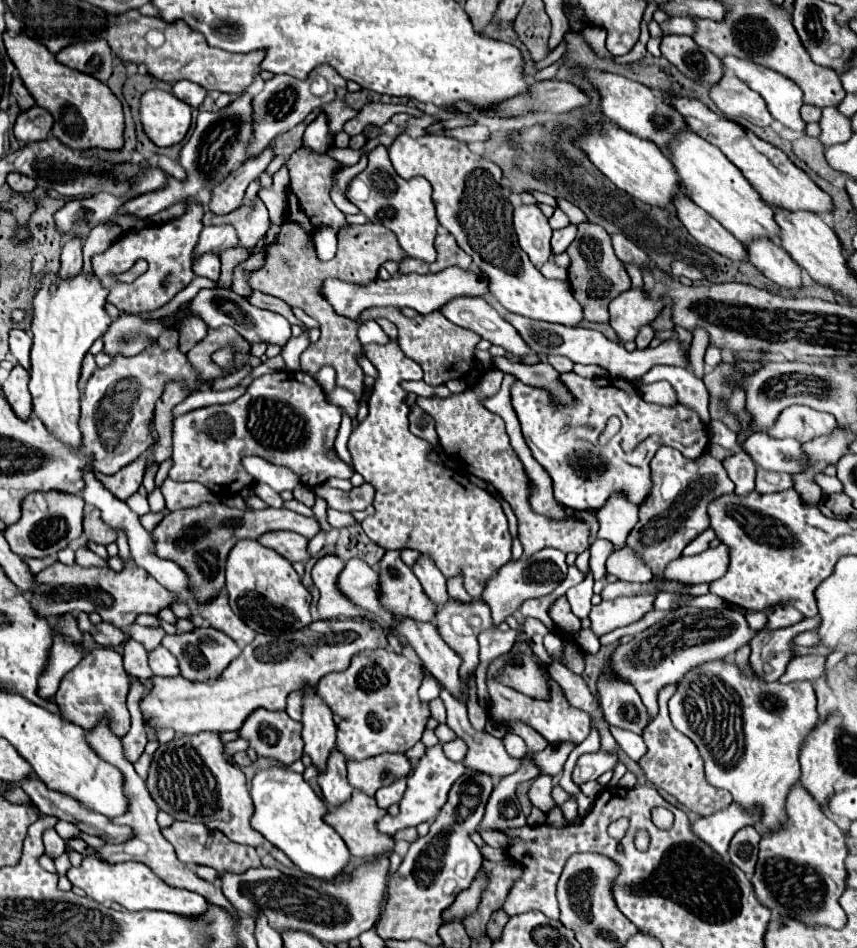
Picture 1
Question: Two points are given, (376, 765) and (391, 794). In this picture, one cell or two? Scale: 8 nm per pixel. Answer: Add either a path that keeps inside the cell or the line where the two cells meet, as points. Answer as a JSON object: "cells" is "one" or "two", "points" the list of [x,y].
{"cells":"two","points":[[374,797],[379,788],[391,784],[393,780],[396,780],[396,777],[409,773],[410,762]]}

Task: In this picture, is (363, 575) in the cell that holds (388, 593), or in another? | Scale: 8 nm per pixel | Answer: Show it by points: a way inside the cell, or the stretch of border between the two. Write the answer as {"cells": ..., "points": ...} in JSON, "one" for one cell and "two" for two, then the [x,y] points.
{"cells":"two","points":[[378,572],[378,601],[380,607],[384,611],[387,611],[390,615],[392,615],[394,623]]}

